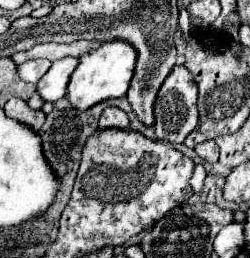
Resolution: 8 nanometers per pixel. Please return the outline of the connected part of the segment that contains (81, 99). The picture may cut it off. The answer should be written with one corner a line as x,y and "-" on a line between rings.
125,40
107,42
99,50
81,56
79,66
71,74
69,88
67,88
67,98
69,98
71,106
77,108
77,110
87,110
93,104
103,102
107,98
121,98
121,96
125,96
127,90
129,90
129,82
133,78
135,62
137,62
137,50

